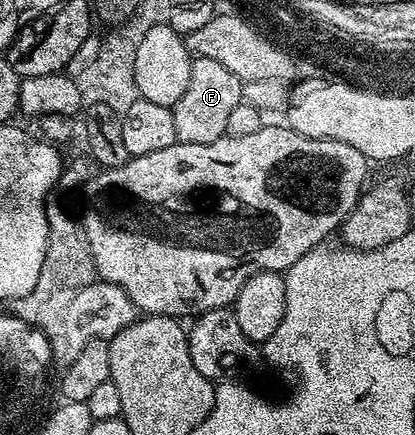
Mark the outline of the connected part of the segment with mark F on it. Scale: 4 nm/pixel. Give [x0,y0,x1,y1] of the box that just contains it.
[173,55,244,144]

